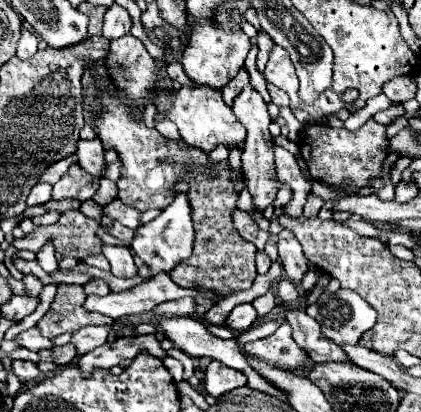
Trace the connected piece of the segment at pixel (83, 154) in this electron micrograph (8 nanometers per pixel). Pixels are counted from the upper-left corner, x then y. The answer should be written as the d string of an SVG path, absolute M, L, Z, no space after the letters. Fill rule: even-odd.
M79 140L75 154L79 156L79 166L87 174L91 174L95 178L103 176L103 172L105 172L105 156L103 154L105 154L105 150L103 150L99 140Z

